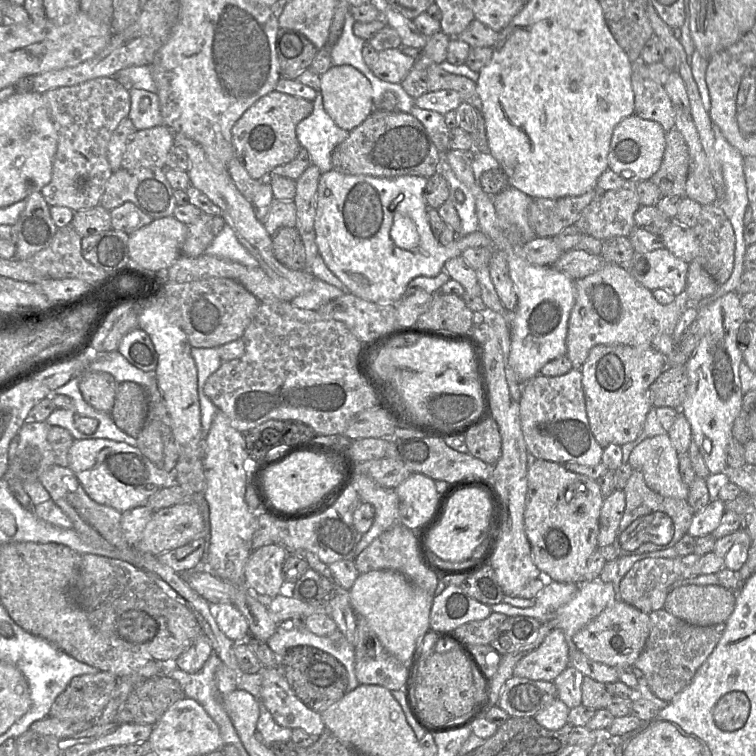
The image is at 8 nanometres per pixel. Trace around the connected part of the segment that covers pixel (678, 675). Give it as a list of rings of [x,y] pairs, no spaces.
[[[664,608],[649,613],[649,618],[650,634],[634,666],[643,672],[652,692],[669,702],[691,682],[712,653],[723,635],[726,623],[696,626],[673,616]]]

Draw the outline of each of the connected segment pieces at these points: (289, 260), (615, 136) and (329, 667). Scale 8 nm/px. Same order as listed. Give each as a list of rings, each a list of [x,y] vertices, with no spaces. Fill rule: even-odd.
[[[296,227],[280,228],[272,236],[273,251],[277,260],[293,270],[306,268],[305,247]]]
[[[633,114],[622,119],[614,128],[608,153],[608,169],[622,177],[628,185],[650,180],[659,170],[665,152],[666,132],[653,120]]]
[[[312,646],[289,648],[281,657],[281,669],[297,697],[311,710],[322,713],[338,702],[349,684],[346,667],[333,655]]]

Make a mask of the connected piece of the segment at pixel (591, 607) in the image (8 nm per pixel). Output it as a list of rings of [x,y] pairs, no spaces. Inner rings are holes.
[[[597,578],[576,584],[578,584],[578,591],[575,597],[559,607],[553,613],[553,617],[543,621],[550,623],[553,629],[563,630],[571,653],[576,651],[572,637],[616,601],[612,582],[603,582]]]

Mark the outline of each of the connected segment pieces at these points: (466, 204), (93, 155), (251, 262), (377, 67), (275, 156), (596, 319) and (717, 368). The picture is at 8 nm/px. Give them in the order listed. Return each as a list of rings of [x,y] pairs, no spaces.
[[[445,160],[443,164],[441,162],[438,172],[442,173],[449,184],[448,201],[455,207],[461,220],[461,229],[458,236],[466,236],[479,230],[476,200],[470,189],[457,179]]]
[[[100,77],[44,94],[59,140],[51,181],[41,194],[50,207],[68,207],[74,212],[100,205],[106,182],[113,173],[107,158],[108,143],[121,120],[128,118],[129,90],[114,77]]]
[[[227,223],[205,253],[219,258],[228,258],[248,267],[259,266],[258,261],[240,243],[236,233]]]
[[[401,48],[379,52],[378,59],[371,67],[373,73],[383,81],[401,83],[417,61],[405,55]]]
[[[274,90],[257,100],[232,128],[235,153],[249,175],[266,180],[271,171],[297,157],[302,146],[297,138],[297,125],[313,111],[310,100]]]
[[[697,260],[689,263],[686,287],[684,291],[675,296],[673,302],[660,304],[653,296],[652,291],[642,286],[630,273],[617,264],[606,263],[597,272],[574,281],[575,304],[568,321],[568,333],[566,337],[566,355],[570,359],[573,368],[580,369],[586,361],[588,354],[596,345],[652,345],[652,341],[661,334],[672,335],[681,315],[689,305],[706,301],[712,296],[718,284],[712,276],[701,266]]]
[[[729,292],[699,308],[697,321],[700,342],[685,364],[688,375],[687,395],[680,411],[691,426],[692,440],[698,446],[710,474],[722,473],[728,445],[733,438],[734,420],[742,410],[739,366],[743,360],[737,333],[745,321],[740,295]]]

